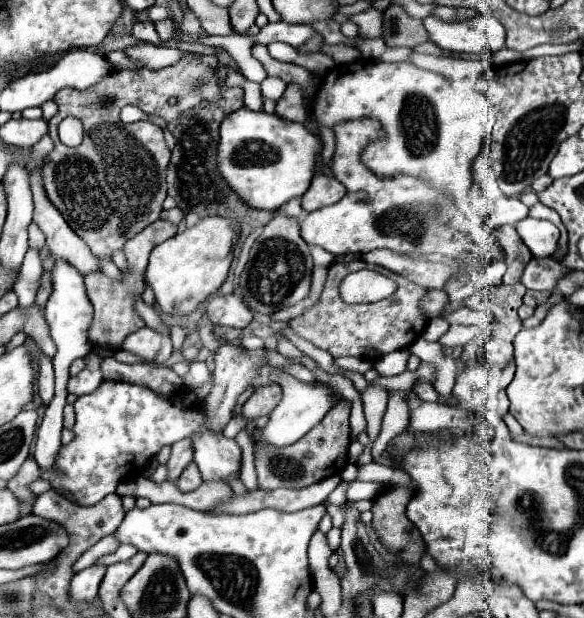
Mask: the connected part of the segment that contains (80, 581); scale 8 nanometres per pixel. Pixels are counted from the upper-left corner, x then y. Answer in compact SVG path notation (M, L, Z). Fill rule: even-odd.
M91 566L87 570L77 572L71 580L71 598L73 600L91 600L91 598L95 598L105 570L107 570L105 566Z

